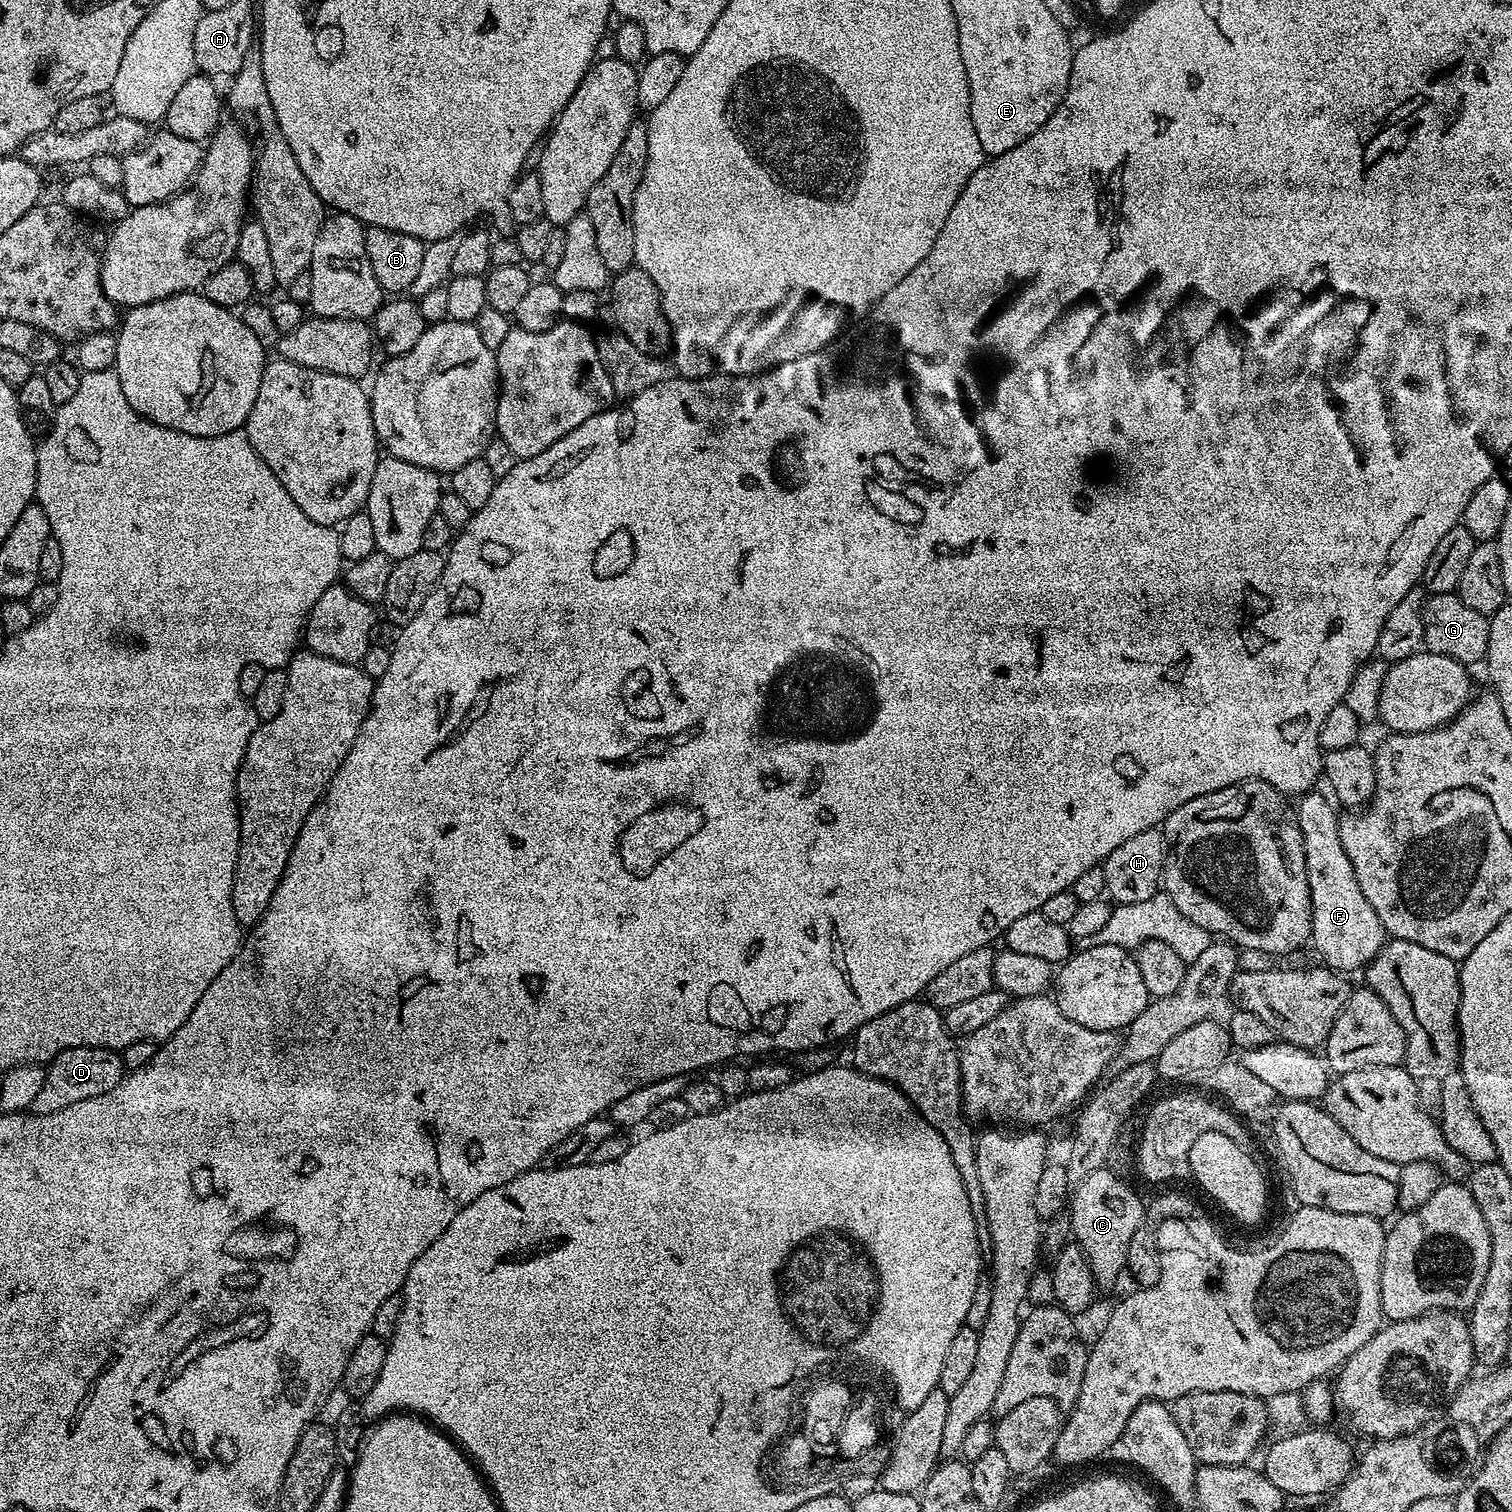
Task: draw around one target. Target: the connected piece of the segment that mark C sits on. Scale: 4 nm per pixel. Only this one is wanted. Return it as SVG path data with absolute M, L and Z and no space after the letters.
M1105 1166L1091 1172L1075 1185L1070 1196L1070 1232L1075 1243L1079 1244L1080 1249L1086 1254L1090 1270L1101 1289L1110 1287L1119 1278L1120 1271L1124 1272L1127 1269L1127 1251L1130 1250L1130 1242L1135 1231L1143 1221L1146 1207L1145 1201L1140 1201L1139 1194L1130 1185L1123 1184L1110 1169L1111 1167Z

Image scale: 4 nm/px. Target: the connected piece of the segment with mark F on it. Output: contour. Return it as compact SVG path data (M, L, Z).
M1320 790L1306 792L1295 805L1306 850L1306 878L1310 882L1310 944L1324 959L1321 961L1333 970L1363 970L1384 949L1386 933L1382 922L1378 922L1378 914L1374 914L1374 906L1366 902L1366 894L1362 894L1358 878L1354 878L1354 866L1350 866L1350 858L1346 858L1346 850L1342 850L1337 809L1325 796Z

